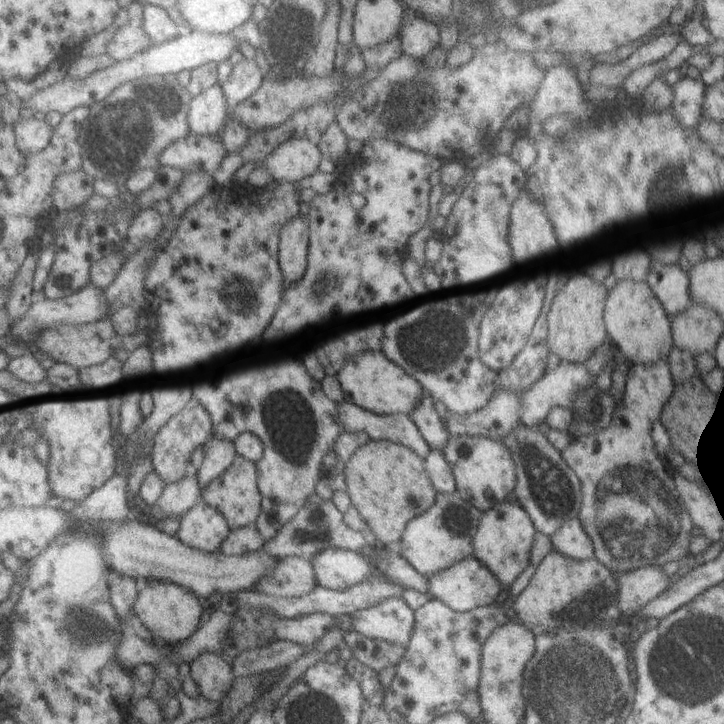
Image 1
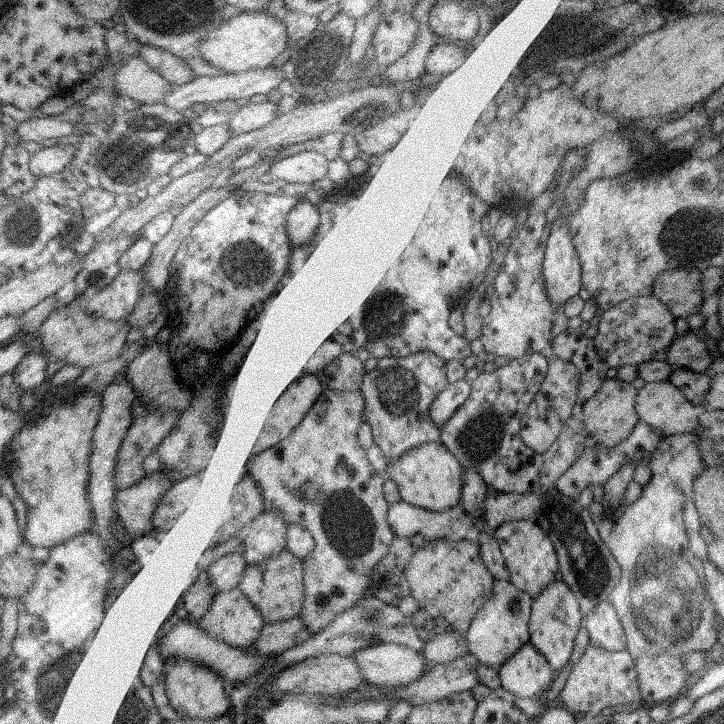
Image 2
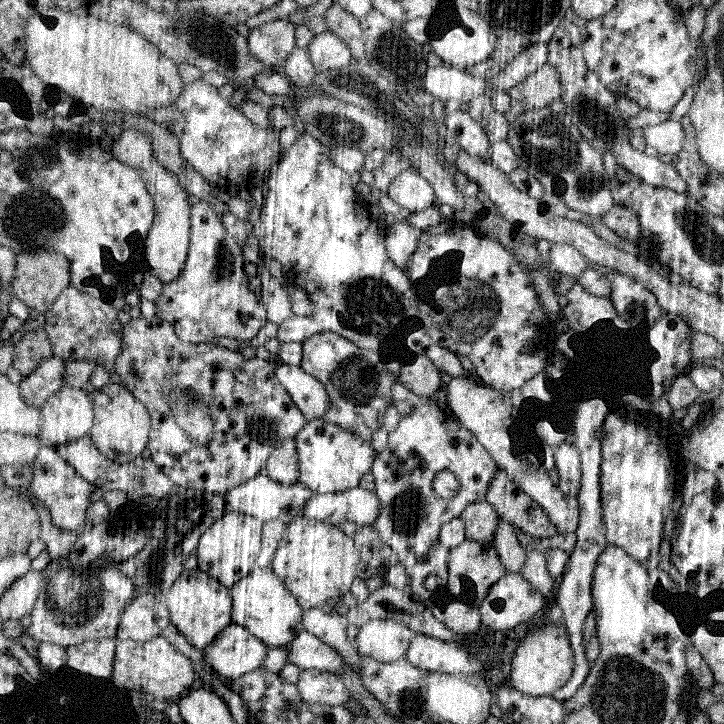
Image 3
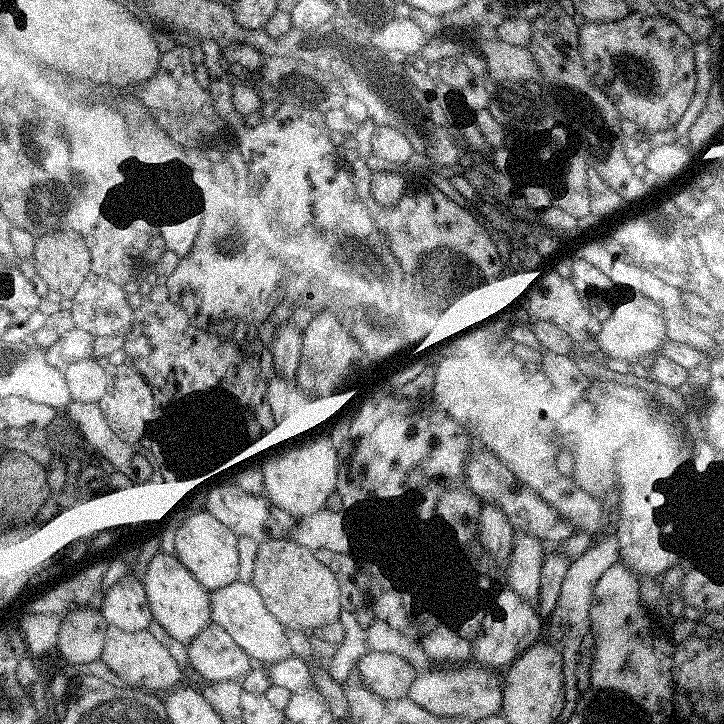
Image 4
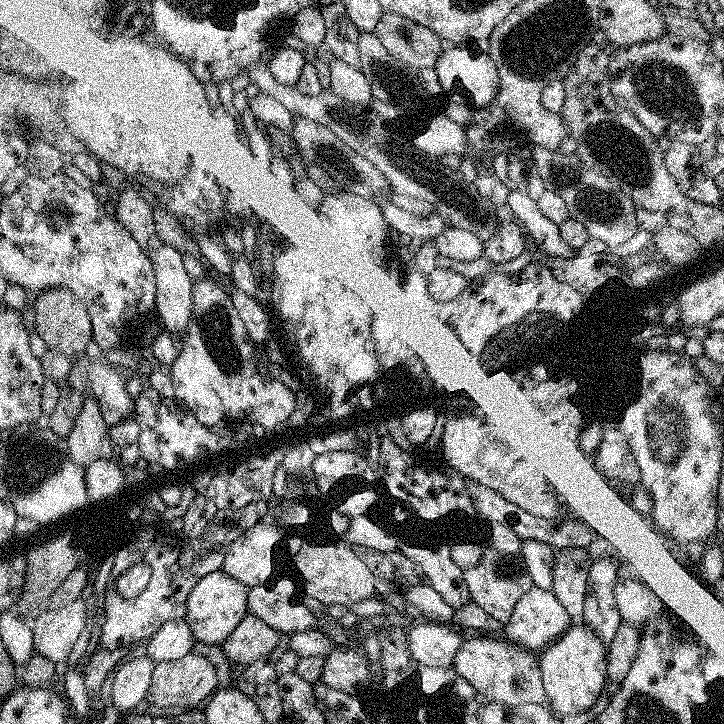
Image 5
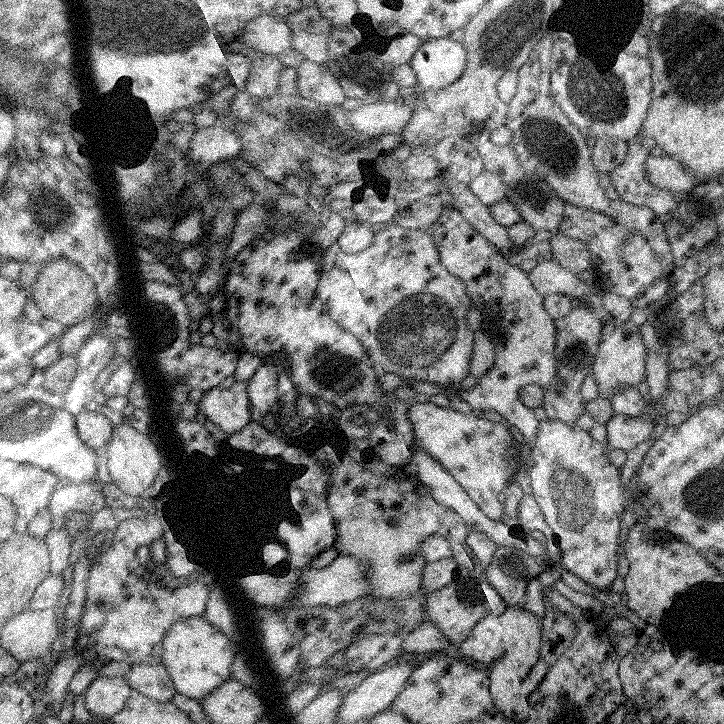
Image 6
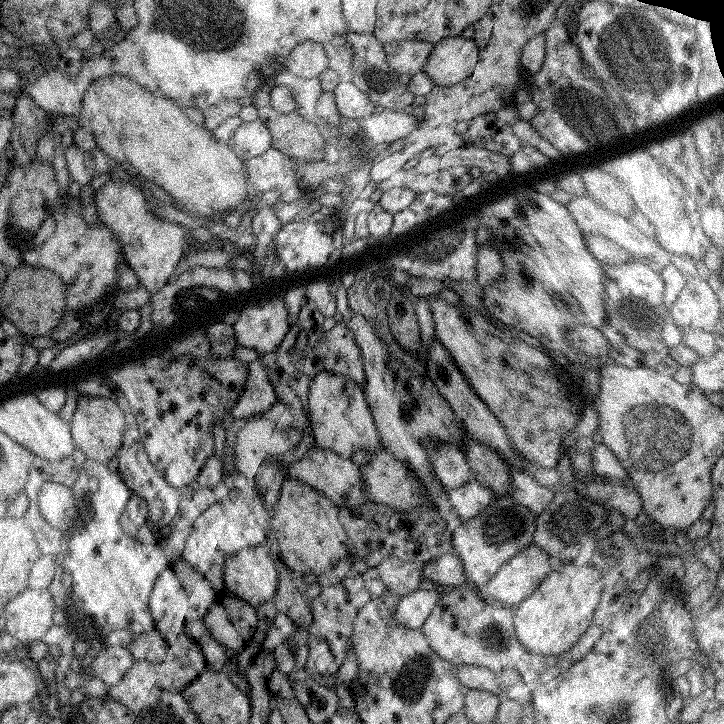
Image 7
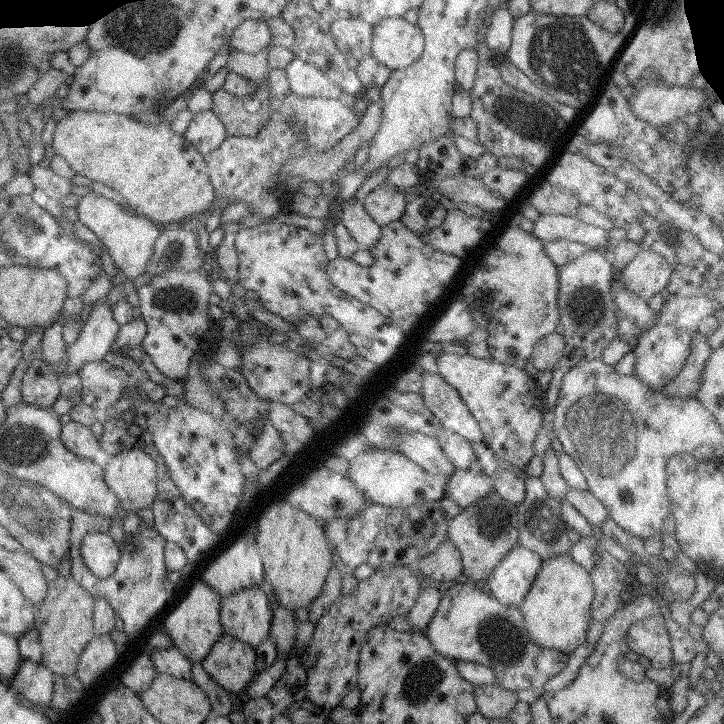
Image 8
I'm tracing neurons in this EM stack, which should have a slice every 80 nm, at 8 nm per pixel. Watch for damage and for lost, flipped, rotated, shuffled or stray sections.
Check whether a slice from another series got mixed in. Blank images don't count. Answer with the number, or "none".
none

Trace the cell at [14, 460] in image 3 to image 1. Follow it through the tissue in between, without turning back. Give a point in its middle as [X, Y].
[699, 329]

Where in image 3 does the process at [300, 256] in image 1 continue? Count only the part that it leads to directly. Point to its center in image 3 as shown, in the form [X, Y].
[402, 240]

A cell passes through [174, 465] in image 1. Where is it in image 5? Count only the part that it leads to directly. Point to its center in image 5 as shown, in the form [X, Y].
[491, 507]

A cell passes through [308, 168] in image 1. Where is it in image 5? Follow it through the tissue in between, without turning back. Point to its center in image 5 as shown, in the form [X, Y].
[456, 244]

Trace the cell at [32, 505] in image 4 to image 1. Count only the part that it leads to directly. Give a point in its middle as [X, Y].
[688, 417]

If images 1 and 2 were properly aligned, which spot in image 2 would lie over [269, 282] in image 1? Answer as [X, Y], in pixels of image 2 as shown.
[270, 254]

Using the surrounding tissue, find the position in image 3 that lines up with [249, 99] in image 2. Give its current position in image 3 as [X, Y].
[463, 103]

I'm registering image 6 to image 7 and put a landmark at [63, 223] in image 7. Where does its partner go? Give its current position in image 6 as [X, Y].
[87, 210]

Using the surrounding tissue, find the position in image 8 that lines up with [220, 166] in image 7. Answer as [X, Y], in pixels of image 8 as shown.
[183, 164]

